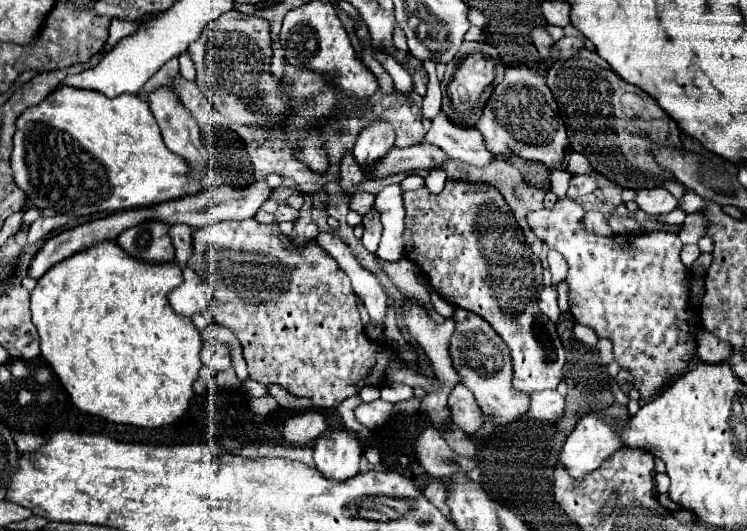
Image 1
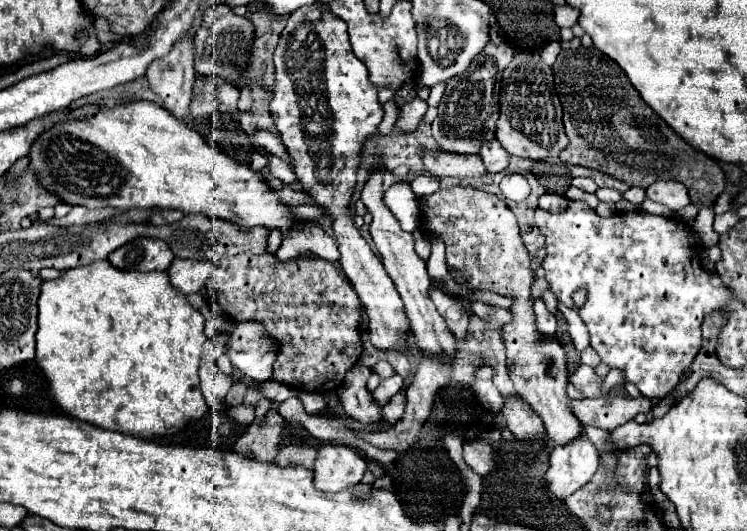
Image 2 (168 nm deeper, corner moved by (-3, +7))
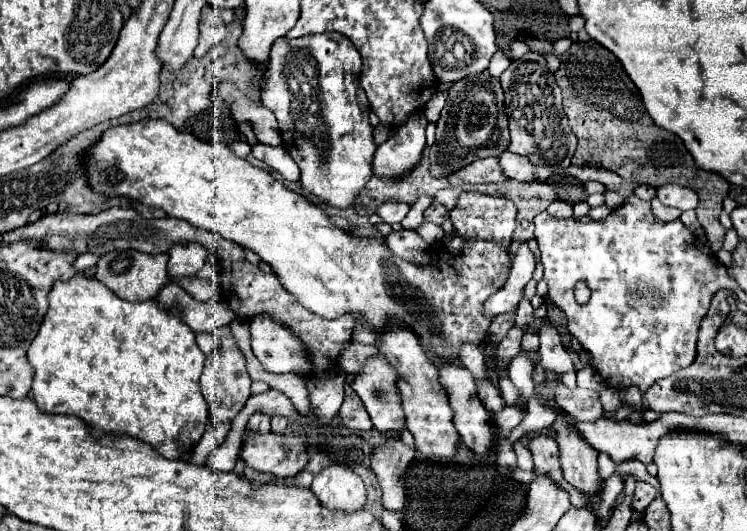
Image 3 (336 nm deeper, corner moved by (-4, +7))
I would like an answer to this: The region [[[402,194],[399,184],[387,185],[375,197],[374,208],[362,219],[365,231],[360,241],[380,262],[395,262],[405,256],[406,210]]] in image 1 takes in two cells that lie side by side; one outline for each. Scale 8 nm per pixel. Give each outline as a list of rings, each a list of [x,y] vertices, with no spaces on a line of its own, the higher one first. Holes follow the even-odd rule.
[[[390,184],[375,197],[374,209],[379,211],[383,226],[382,237],[375,251],[380,262],[395,262],[405,256],[403,233],[406,210],[402,194],[399,184]]]
[[[372,208],[362,219],[364,233],[362,241],[363,247],[371,253],[377,251],[381,237],[383,226],[380,221],[380,213],[377,209]]]

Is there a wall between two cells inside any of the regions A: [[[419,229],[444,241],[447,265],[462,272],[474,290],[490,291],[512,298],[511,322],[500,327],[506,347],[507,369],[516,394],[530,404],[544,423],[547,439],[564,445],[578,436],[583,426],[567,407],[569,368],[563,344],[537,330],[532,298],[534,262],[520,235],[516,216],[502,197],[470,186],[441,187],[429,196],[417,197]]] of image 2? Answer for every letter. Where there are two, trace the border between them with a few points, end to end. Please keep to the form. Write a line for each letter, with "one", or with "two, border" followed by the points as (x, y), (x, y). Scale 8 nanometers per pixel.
A: one

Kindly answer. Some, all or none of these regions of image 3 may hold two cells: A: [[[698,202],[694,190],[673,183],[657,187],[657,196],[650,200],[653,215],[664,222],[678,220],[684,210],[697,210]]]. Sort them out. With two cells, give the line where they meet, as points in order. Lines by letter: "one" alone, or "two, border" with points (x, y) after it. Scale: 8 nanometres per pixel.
A: two, border (655, 197), (665, 205), (676, 207), (681, 211)

